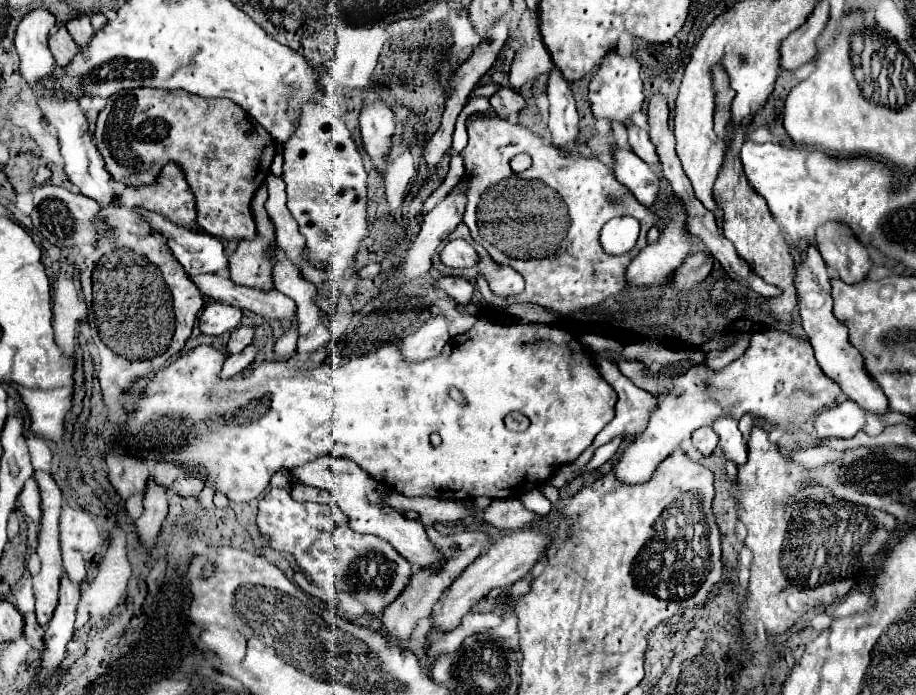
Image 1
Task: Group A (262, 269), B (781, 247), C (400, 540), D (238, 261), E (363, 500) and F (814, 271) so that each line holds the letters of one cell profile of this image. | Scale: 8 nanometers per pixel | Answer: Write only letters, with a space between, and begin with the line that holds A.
A D
B
C E
F

